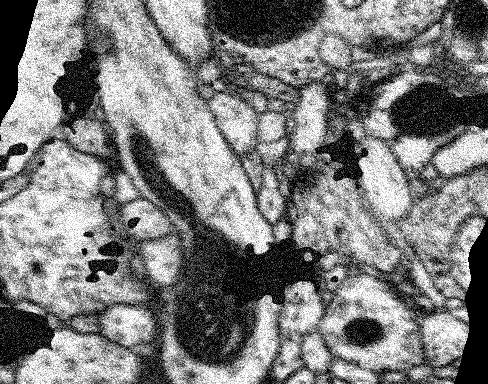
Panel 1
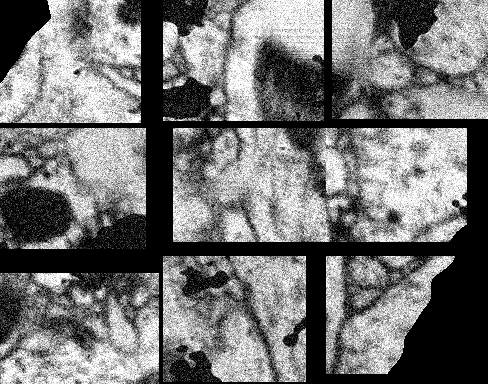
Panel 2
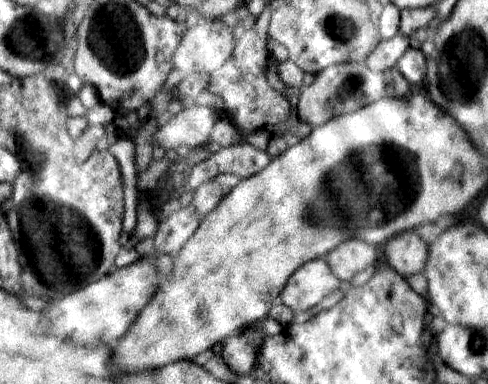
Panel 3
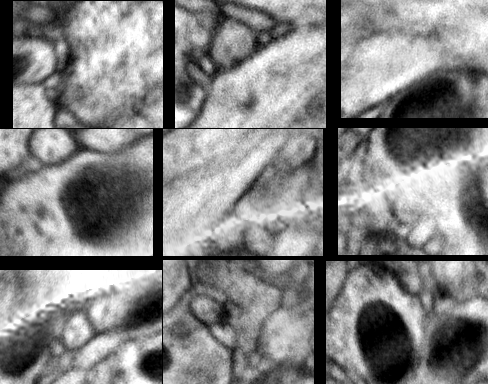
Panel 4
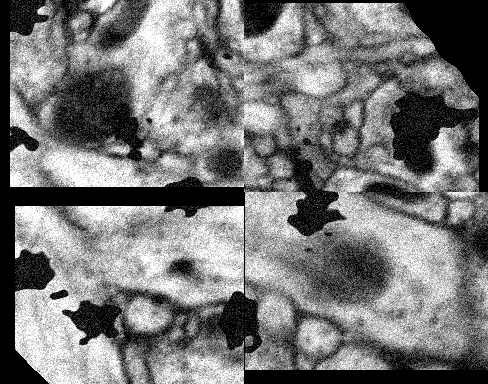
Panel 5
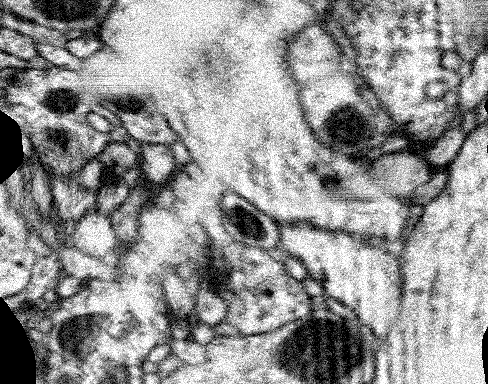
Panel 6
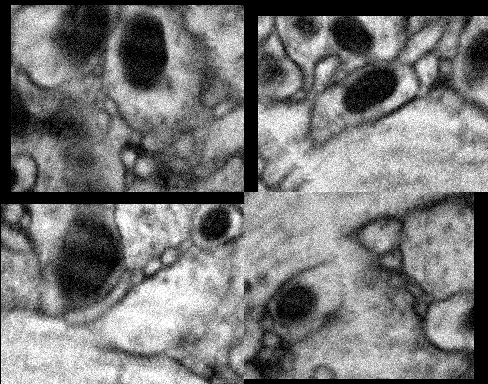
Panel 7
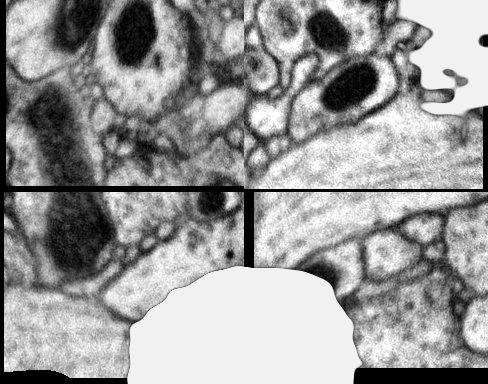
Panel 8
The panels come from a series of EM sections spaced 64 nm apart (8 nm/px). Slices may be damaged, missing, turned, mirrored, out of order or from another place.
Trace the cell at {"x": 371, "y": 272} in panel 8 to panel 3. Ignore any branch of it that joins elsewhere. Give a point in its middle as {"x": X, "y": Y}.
{"x": 352, "y": 256}

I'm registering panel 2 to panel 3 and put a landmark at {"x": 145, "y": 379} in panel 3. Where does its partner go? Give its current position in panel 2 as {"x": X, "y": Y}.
{"x": 336, "y": 364}

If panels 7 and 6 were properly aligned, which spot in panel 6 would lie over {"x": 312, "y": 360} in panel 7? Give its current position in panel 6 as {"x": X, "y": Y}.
{"x": 417, "y": 100}

